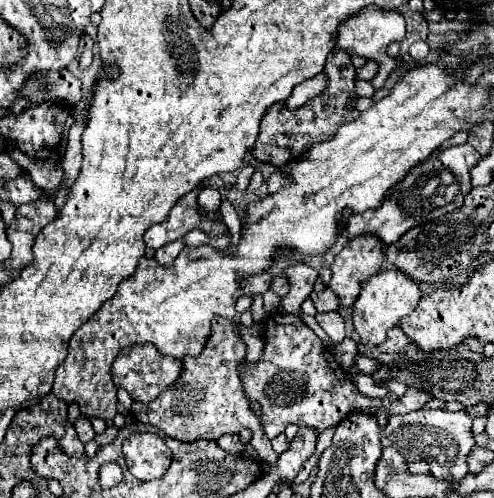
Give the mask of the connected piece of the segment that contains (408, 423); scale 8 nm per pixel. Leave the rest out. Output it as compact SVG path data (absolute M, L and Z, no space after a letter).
M420 410L404 416L390 416L384 434L390 442L396 442L400 450L412 452L412 456L426 460L432 476L452 476L452 480L462 480L468 474L466 458L476 440L472 434L472 418L464 416L464 412Z

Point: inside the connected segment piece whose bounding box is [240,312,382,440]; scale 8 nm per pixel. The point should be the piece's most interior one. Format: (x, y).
(297, 381)

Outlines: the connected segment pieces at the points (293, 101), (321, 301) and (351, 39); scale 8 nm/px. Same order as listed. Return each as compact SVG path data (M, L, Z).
M312 78L312 80L304 80L302 84L298 84L292 92L292 96L286 100L288 108L298 108L304 102L308 102L310 98L318 96L320 90L324 90L324 82L320 78Z
M324 288L322 292L312 292L310 300L316 304L318 312L338 312L340 310L340 300L330 288Z
M366 8L364 12L360 12L352 20L348 20L348 24L344 24L344 28L340 28L336 46L344 48L348 54L358 54L358 56L364 56L368 60L378 62L381 66L381 73L378 73L370 81L370 84L378 90L384 86L386 79L392 72L392 68L396 66L396 60L386 54L386 48L392 42L400 42L405 37L405 34L404 18L402 18L400 12L376 12L376 8Z

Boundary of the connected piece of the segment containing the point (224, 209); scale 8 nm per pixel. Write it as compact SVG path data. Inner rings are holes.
M226 200L221 202L219 210L223 216L224 223L230 231L233 231L232 242L230 242L229 246L230 248L236 248L241 238L241 217L238 215L235 208Z

